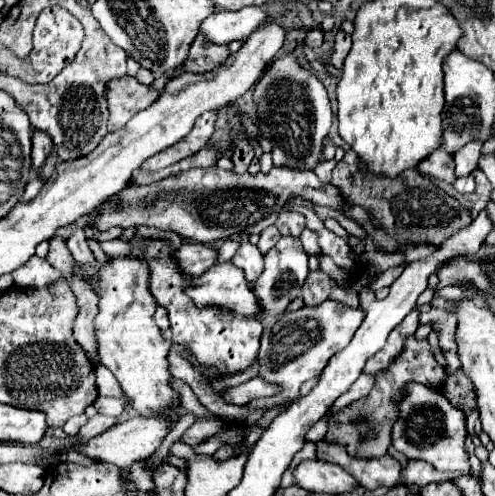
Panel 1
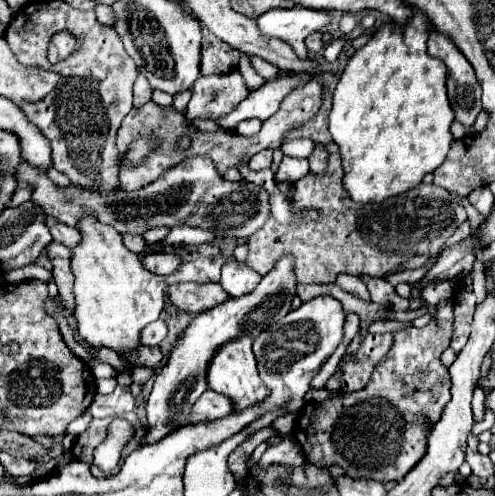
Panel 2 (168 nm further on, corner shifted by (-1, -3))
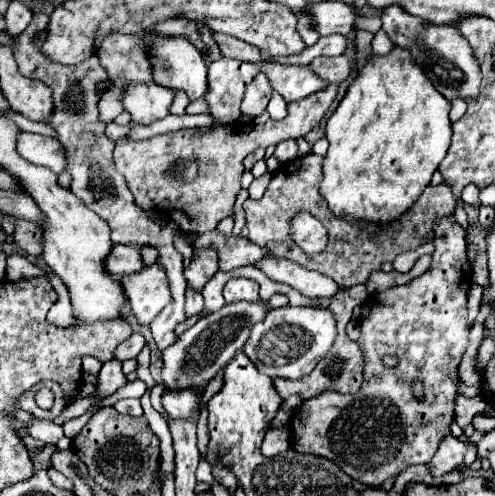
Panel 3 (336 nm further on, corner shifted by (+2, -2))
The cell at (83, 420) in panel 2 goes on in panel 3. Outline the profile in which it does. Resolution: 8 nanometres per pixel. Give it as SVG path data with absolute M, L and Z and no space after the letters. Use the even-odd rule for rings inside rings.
M31 421L31 423L23 425L23 427L25 427L27 435L33 439L54 447L64 435L62 426L53 425L51 421Z

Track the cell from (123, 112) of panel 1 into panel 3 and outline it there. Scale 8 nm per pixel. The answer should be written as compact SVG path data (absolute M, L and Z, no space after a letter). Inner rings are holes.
M331 83L329 89L313 93L301 101L287 105L287 117L281 121L267 121L265 125L251 123L231 123L199 129L183 129L169 135L157 135L147 141L127 141L119 139L115 143L115 165L125 177L129 191L135 195L137 205L145 211L161 213L173 219L183 233L201 235L213 231L217 223L233 215L233 203L241 189L243 159L257 147L271 147L285 139L305 137L327 113L337 97L339 85ZM177 161L197 161L197 177L191 183L173 177L173 167Z

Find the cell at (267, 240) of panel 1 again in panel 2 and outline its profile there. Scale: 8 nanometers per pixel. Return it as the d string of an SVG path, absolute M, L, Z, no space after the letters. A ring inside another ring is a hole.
M338 154L330 156L330 164L324 174L310 172L296 182L292 210L296 214L296 224L284 226L270 218L262 230L248 238L250 254L246 262L256 272L266 274L280 254L292 254L296 258L300 284L332 284L340 272L352 276L368 274L372 278L382 276L418 254L440 254L444 242L454 232L454 212L448 190L420 182L412 190L392 196L380 204L360 204L354 202L344 188L344 168ZM310 206L320 210L318 222L304 222L300 218L300 210Z

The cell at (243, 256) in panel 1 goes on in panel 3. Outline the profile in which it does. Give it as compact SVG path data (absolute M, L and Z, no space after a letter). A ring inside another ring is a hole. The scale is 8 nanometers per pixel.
M245 277L229 279L223 289L223 295L225 295L225 303L239 303L239 301L255 303L259 301L259 285Z

